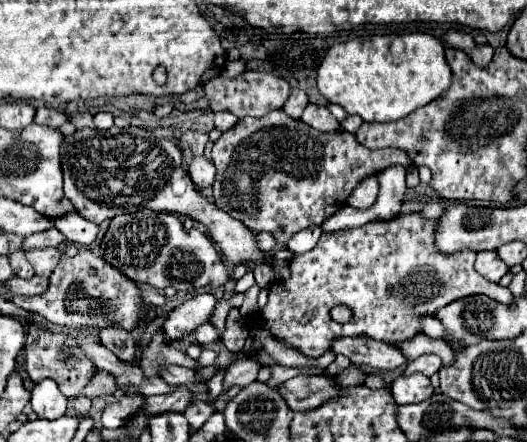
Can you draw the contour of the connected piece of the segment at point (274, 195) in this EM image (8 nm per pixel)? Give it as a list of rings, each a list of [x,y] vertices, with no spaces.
[[[273,110],[263,118],[241,118],[239,124],[221,134],[213,144],[213,164],[217,176],[213,186],[217,186],[217,206],[241,220],[251,232],[269,232],[279,244],[285,244],[295,232],[307,226],[321,226],[335,210],[339,210],[351,190],[365,178],[391,164],[411,166],[413,162],[397,148],[369,150],[361,146],[353,134],[347,132],[319,132],[301,120],[289,118],[283,110]]]

